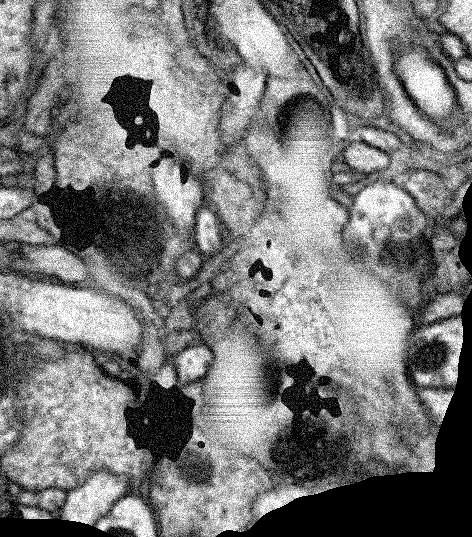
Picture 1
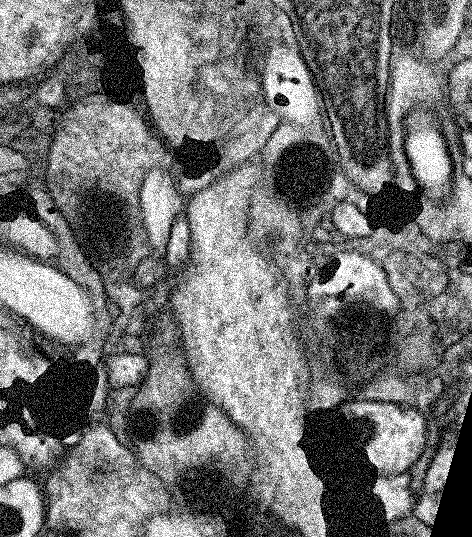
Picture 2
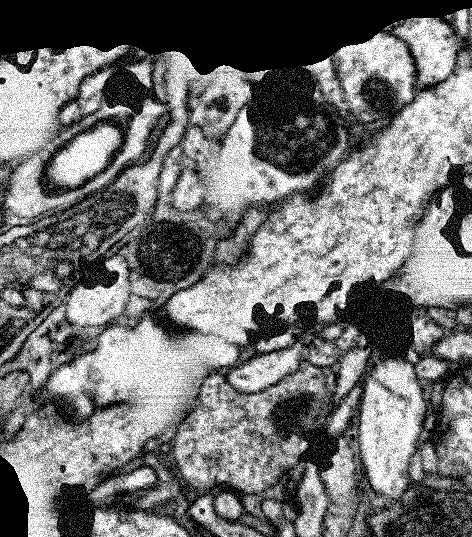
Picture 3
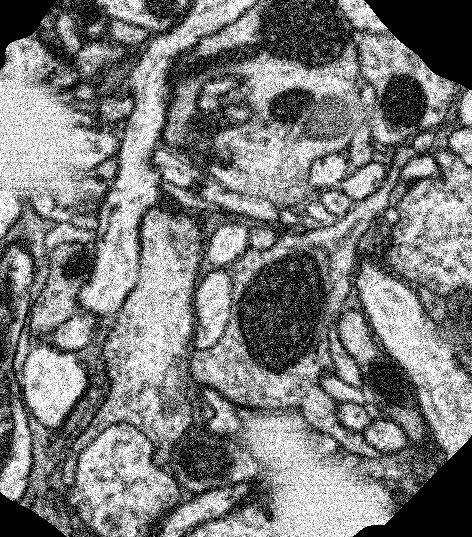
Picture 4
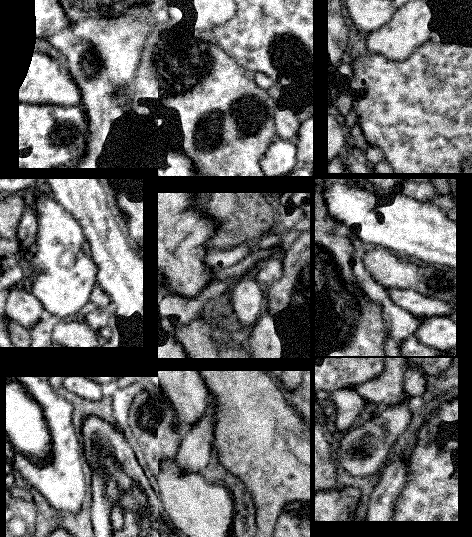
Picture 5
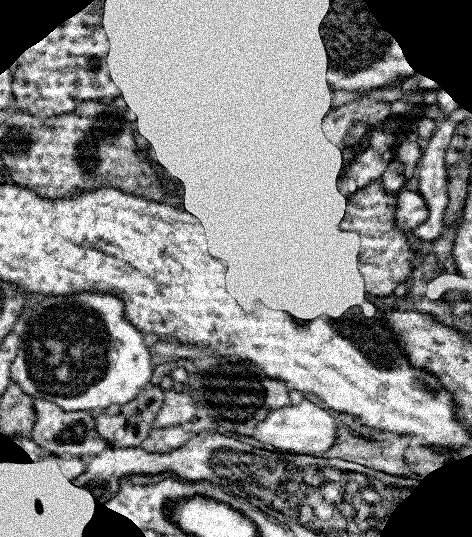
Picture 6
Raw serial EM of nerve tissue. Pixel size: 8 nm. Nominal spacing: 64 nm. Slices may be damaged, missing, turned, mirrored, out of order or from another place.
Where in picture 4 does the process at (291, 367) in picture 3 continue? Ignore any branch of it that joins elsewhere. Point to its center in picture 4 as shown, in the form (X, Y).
(214, 301)

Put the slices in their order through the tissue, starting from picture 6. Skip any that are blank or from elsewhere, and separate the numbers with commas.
6, 3, 2, 1, 5, 4

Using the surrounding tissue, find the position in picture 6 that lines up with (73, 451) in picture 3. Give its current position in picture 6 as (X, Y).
(455, 368)

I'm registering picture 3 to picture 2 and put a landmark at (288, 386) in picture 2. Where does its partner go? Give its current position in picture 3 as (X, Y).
(365, 177)

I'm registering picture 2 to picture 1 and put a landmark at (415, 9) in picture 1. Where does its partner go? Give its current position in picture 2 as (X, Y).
(443, 95)

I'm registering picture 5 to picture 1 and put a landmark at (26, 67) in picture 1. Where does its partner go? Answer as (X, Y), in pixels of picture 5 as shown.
(406, 454)

